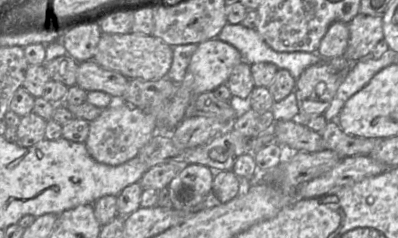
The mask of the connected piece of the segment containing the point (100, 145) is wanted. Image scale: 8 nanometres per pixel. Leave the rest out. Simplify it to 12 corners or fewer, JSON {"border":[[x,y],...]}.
{"border":[[115,102],[89,122],[86,149],[116,166],[158,132],[146,110]]}

